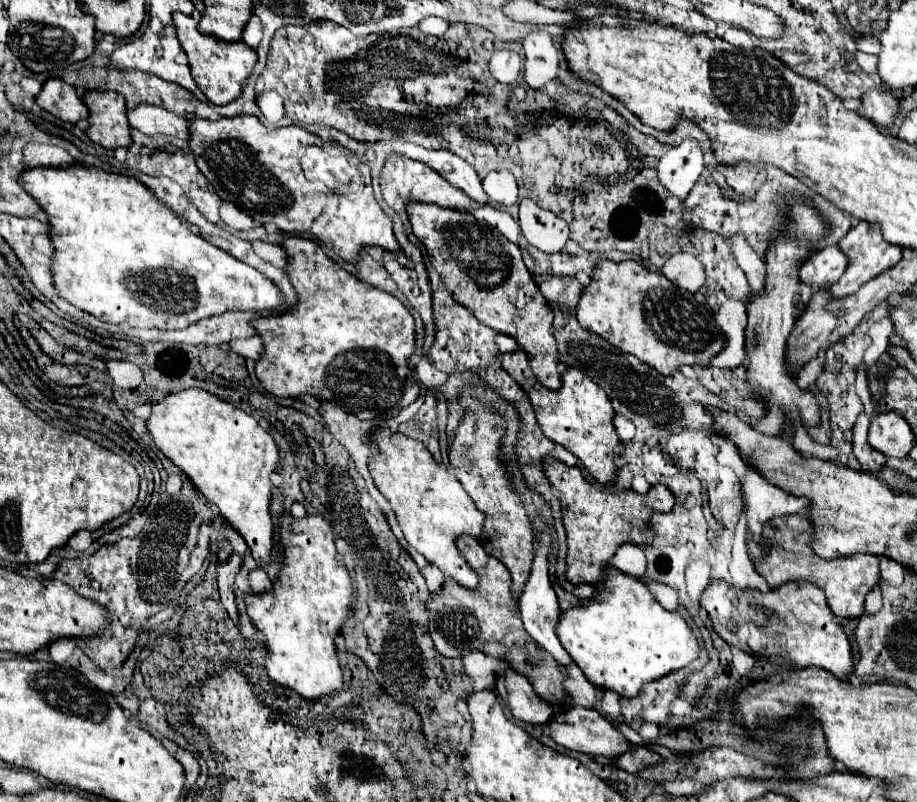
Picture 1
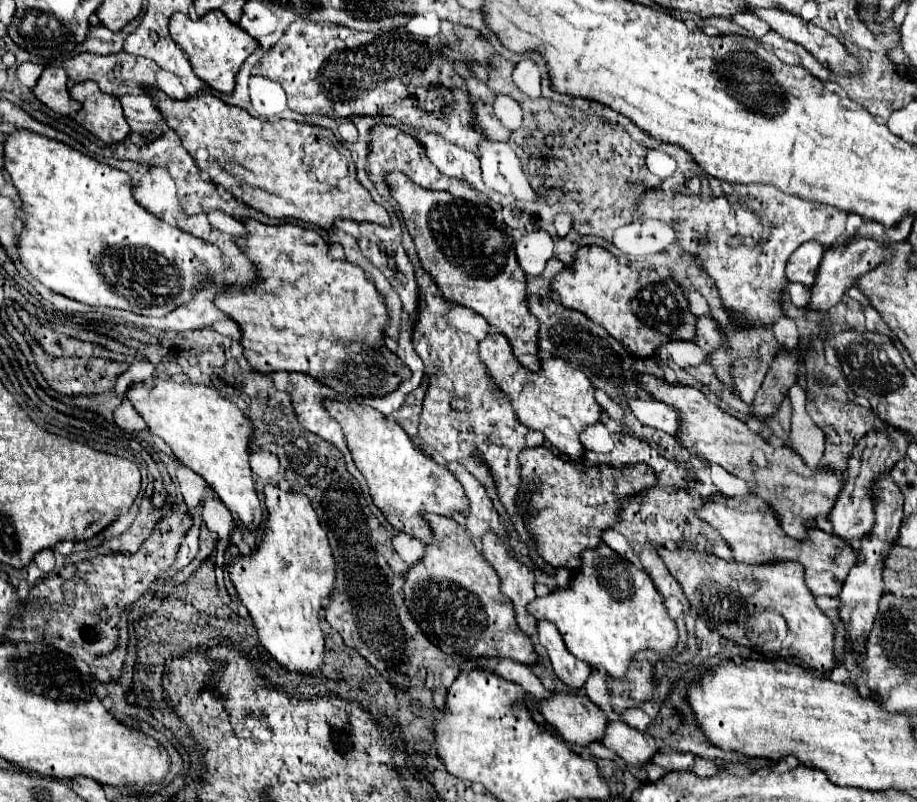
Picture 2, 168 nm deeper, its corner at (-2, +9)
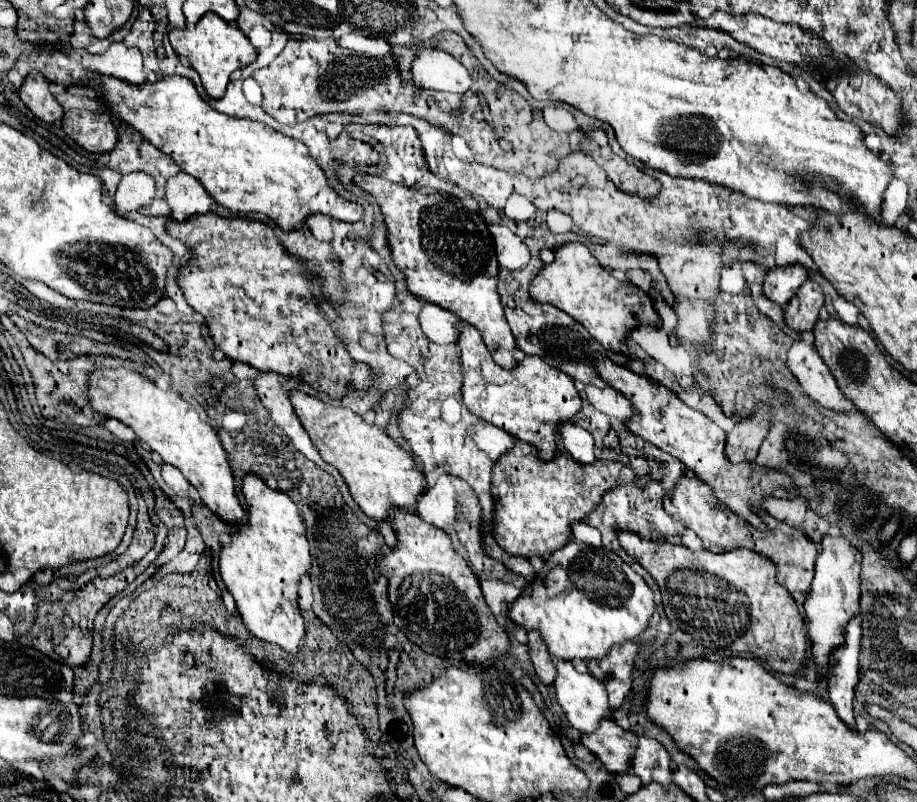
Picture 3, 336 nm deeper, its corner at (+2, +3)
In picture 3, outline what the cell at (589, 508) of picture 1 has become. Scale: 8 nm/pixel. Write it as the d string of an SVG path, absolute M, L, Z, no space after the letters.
M519 440L513 450L497 460L493 472L495 540L513 556L545 558L569 544L573 522L585 520L607 490L631 484L633 478L633 468L619 462L575 464L567 452L559 452L557 460L545 462L531 444Z

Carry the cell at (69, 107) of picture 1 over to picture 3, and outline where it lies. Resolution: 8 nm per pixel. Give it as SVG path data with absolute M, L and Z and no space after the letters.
M31 72L25 78L23 86L19 88L19 98L37 118L41 118L47 124L59 122L65 114L61 104L55 100L55 96L49 90L49 80L39 72Z

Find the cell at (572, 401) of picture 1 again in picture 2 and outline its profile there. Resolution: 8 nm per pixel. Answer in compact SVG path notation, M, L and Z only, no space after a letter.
M499 332L489 334L479 342L479 358L485 364L493 384L509 398L519 422L531 430L539 430L553 448L557 448L569 460L579 462L583 456L579 434L585 426L597 424L601 416L601 406L595 402L593 384L589 378L561 358L551 356L541 360L541 368L537 372L523 368L515 360L505 336Z

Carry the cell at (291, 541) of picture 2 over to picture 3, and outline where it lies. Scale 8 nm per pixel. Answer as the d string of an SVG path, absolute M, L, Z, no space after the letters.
M255 474L245 476L243 494L249 504L249 522L233 534L231 544L223 546L219 554L221 578L235 598L247 630L259 640L277 644L295 656L305 640L305 624L299 610L299 582L313 568L305 520L285 492L271 490Z

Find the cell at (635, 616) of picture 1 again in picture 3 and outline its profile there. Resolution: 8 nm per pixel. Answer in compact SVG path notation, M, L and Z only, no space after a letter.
M571 542L571 544L567 544L567 548L561 548L561 550L557 552L557 558L553 556L551 560L557 560L557 566L547 574L547 578L545 578L543 582L535 582L535 584L533 584L533 594L529 594L529 596L523 594L523 596L519 596L519 598L513 602L513 606L509 608L509 618L511 618L515 624L523 626L525 630L539 630L539 632L543 634L543 640L545 640L549 652L551 652L555 658L559 658L559 660L575 660L575 658L579 658L579 660L601 660L601 658L605 658L605 656L609 654L609 650L611 650L615 644L637 642L637 640L641 638L641 634L649 628L649 620L651 620L651 616L655 614L653 592L651 592L651 588L647 586L647 582L645 582L629 564L625 564L615 552L607 552L605 548L591 548L591 546L585 546L585 544L581 544L581 542Z

